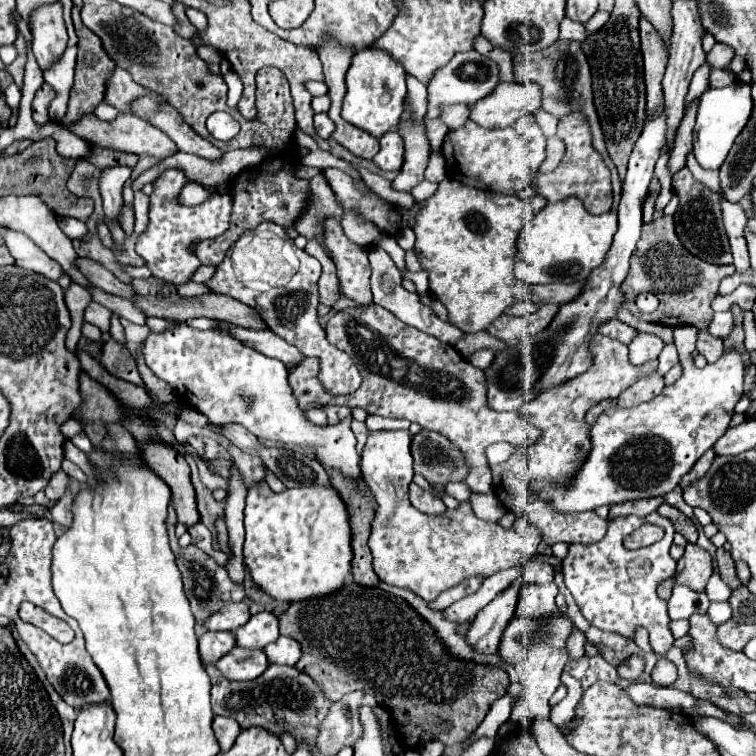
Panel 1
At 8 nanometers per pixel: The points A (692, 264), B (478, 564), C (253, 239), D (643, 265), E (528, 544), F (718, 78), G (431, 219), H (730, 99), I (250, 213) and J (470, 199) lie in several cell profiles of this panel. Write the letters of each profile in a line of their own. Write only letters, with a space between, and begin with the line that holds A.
A D
B E
C
F
G J
H
I

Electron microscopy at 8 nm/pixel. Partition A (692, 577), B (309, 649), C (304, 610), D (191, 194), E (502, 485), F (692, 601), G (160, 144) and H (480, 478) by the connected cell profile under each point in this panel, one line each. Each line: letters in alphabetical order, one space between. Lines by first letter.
A
B C
D
E
F
G
H

